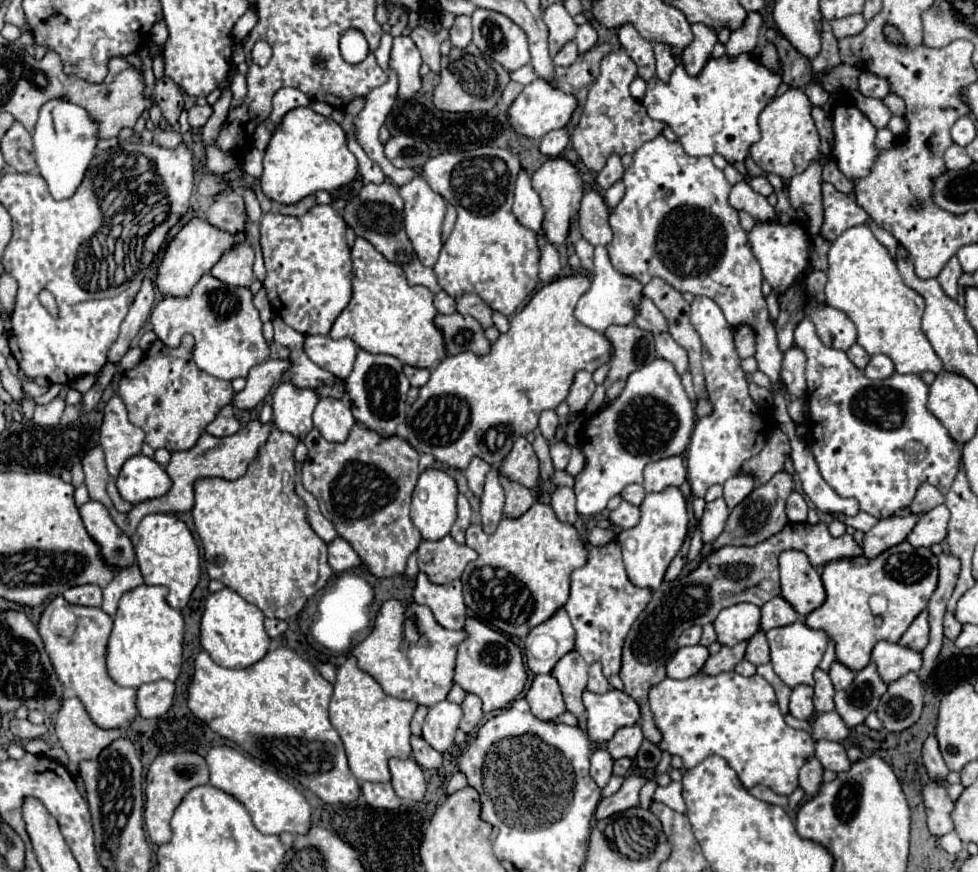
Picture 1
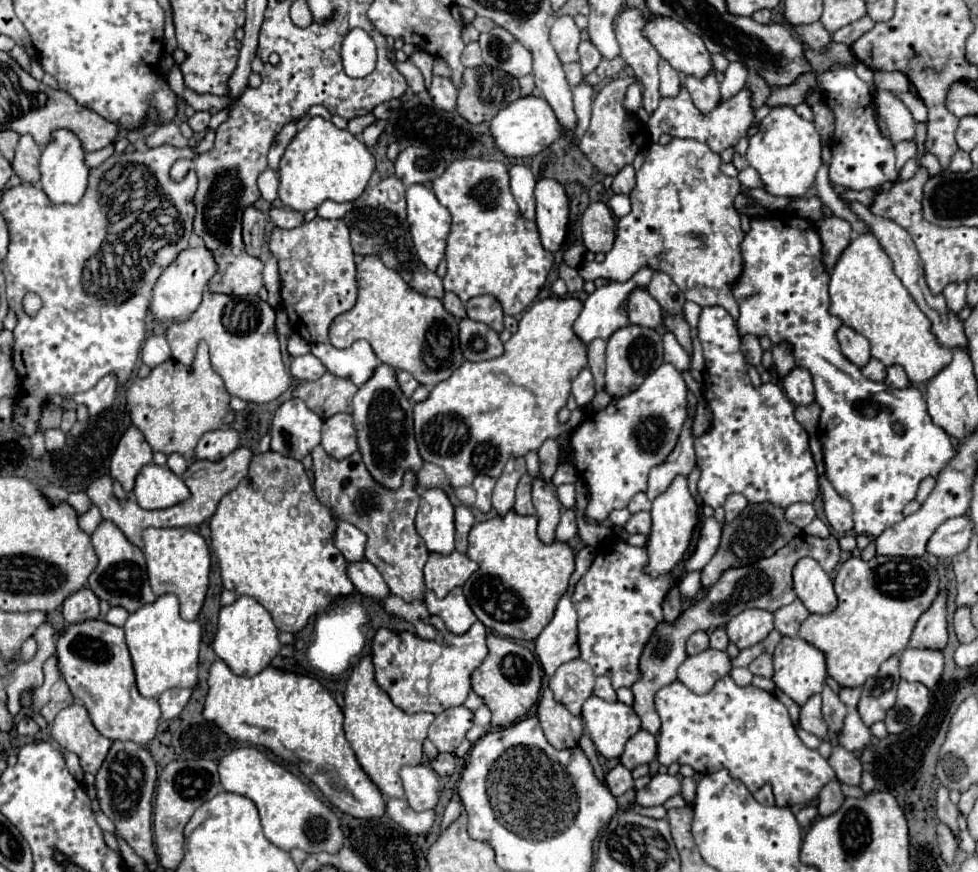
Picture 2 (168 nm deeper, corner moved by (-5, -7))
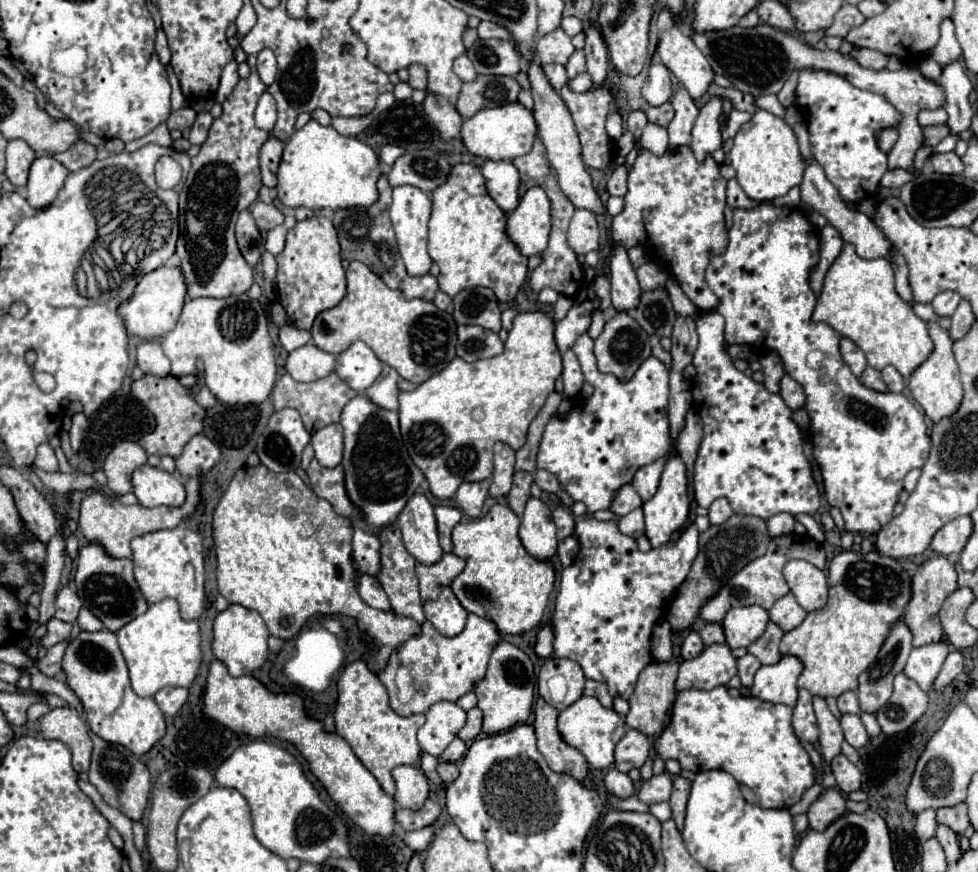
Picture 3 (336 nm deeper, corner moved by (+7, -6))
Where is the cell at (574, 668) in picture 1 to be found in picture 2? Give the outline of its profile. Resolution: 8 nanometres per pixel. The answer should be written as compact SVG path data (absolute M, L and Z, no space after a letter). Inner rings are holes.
M583 659L563 663L549 679L549 687L555 695L555 701L565 705L573 715L581 713L581 705L593 693L593 685L595 685L593 669Z

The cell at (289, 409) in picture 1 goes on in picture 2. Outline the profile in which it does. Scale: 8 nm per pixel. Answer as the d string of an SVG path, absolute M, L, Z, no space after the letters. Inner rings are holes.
M299 399L285 401L273 417L271 451L303 461L321 441L323 421Z

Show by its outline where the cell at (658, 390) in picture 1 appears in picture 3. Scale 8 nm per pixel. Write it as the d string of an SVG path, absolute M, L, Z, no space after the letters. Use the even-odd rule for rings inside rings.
M589 334L579 336L573 352L579 358L584 380L595 388L595 392L565 418L553 416L549 420L539 446L537 468L553 472L571 498L583 502L587 514L593 514L611 508L615 492L619 492L623 484L631 484L641 466L651 464L671 448L667 420L669 370L651 356L639 366L631 380L619 382L615 376L597 370Z

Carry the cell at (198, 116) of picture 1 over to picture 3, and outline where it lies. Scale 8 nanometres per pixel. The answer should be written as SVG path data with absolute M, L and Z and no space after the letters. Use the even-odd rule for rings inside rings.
M179 108L179 110L175 110L175 112L171 112L171 116L167 118L167 126L173 130L173 128L179 128L179 130L189 130L191 126L193 126L193 122L195 122L195 118L197 118L197 112L193 110L193 108Z

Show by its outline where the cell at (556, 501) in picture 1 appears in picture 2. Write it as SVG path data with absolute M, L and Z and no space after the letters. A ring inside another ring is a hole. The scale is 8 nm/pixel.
M565 509L561 515L561 523L557 527L557 539L567 543L569 539L573 539L577 535L577 523L575 523L575 511L573 509Z

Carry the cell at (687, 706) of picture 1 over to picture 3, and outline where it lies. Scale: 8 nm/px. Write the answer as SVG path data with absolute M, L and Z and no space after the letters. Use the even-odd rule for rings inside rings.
M725 686L713 690L681 690L675 696L671 708L671 720L655 740L655 752L667 760L675 758L683 770L703 772L703 770L725 770L739 784L749 786L761 800L763 808L789 808L795 804L803 790L813 784L813 768L809 754L799 744L791 726L793 708L785 704L771 704L755 696L731 698Z

